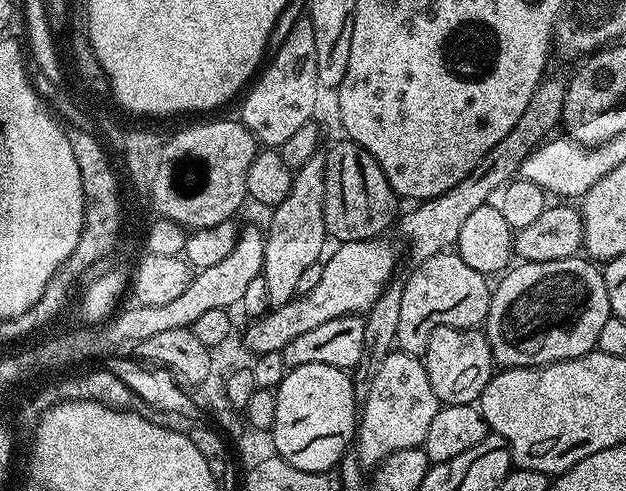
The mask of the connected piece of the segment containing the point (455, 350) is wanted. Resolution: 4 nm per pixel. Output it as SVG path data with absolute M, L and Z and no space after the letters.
M438 326L430 334L430 342L422 357L426 378L434 386L434 394L445 404L476 404L494 375L490 342L480 328Z

